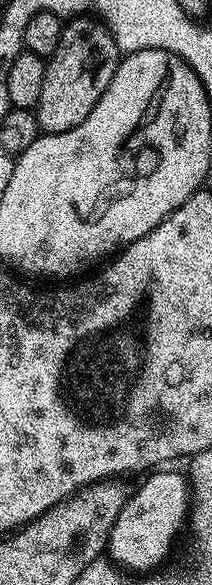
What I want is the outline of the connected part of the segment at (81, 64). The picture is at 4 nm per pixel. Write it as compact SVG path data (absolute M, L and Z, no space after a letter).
M85 17L70 20L61 30L58 47L46 60L43 86L35 110L35 120L42 134L61 134L63 131L81 125L83 119L91 113L91 108L95 107L98 99L106 93L114 77L117 63L121 58L120 50L104 24L90 24L88 21L89 19Z

